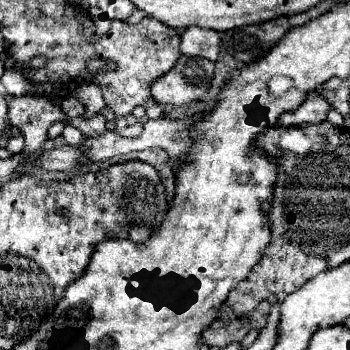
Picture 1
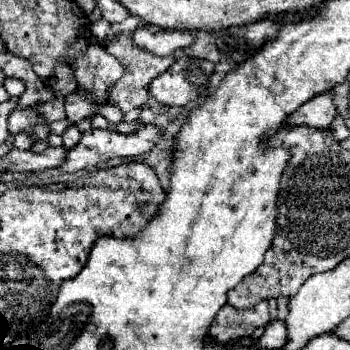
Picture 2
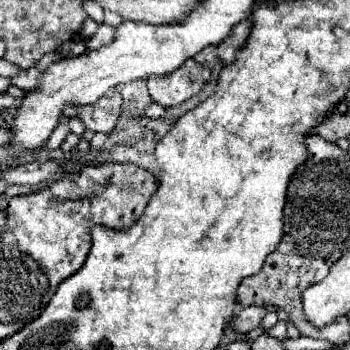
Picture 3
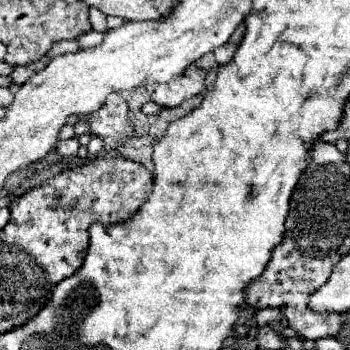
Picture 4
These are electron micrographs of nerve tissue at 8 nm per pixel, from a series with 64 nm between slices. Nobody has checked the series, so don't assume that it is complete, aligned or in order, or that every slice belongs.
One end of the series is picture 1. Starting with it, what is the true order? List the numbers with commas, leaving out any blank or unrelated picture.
1, 2, 3, 4

